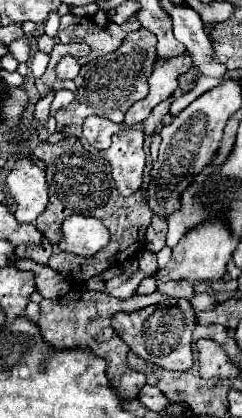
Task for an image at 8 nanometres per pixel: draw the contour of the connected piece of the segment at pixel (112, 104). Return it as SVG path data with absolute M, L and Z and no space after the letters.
M140 28L138 32L130 32L126 42L120 46L118 52L108 54L106 58L102 58L102 70L94 70L94 62L82 66L80 74L74 80L60 80L54 72L48 72L48 65L45 73L39 79L36 79L36 90L42 96L48 94L48 90L70 90L74 92L74 100L58 110L54 114L54 118L58 120L58 132L68 134L78 138L82 144L86 144L86 138L82 136L82 122L86 116L96 114L96 116L104 116L112 122L124 122L124 114L126 110L146 98L148 94L148 76L152 74L152 64L156 60L156 36L146 30Z

